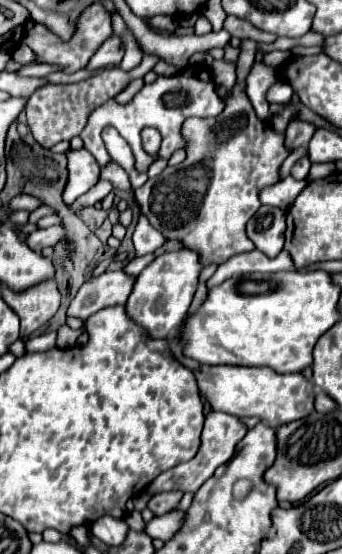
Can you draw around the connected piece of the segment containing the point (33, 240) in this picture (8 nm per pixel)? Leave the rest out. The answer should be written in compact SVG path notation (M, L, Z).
M50 226L50 228L44 228L44 230L36 230L32 234L28 234L26 238L26 244L32 248L32 250L42 250L46 246L56 246L58 242L64 242L68 236L66 228L64 226Z

